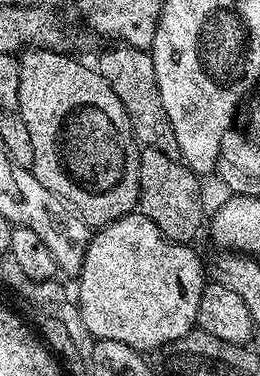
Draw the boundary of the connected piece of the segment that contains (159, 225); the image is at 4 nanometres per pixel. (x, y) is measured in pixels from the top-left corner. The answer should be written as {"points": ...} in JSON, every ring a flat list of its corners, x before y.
{"points":[[142,147,139,150,139,195,137,210,141,214,146,215,152,221,152,225,156,225,156,229,160,229,160,233,164,239,171,239,173,243,184,243,187,245,193,244,195,241,194,238,198,235,198,230,203,230,204,221,202,225,202,187,200,184,199,176,195,175,185,163,179,161,175,156,169,155,168,153,160,153,160,149,152,149,151,147]]}

